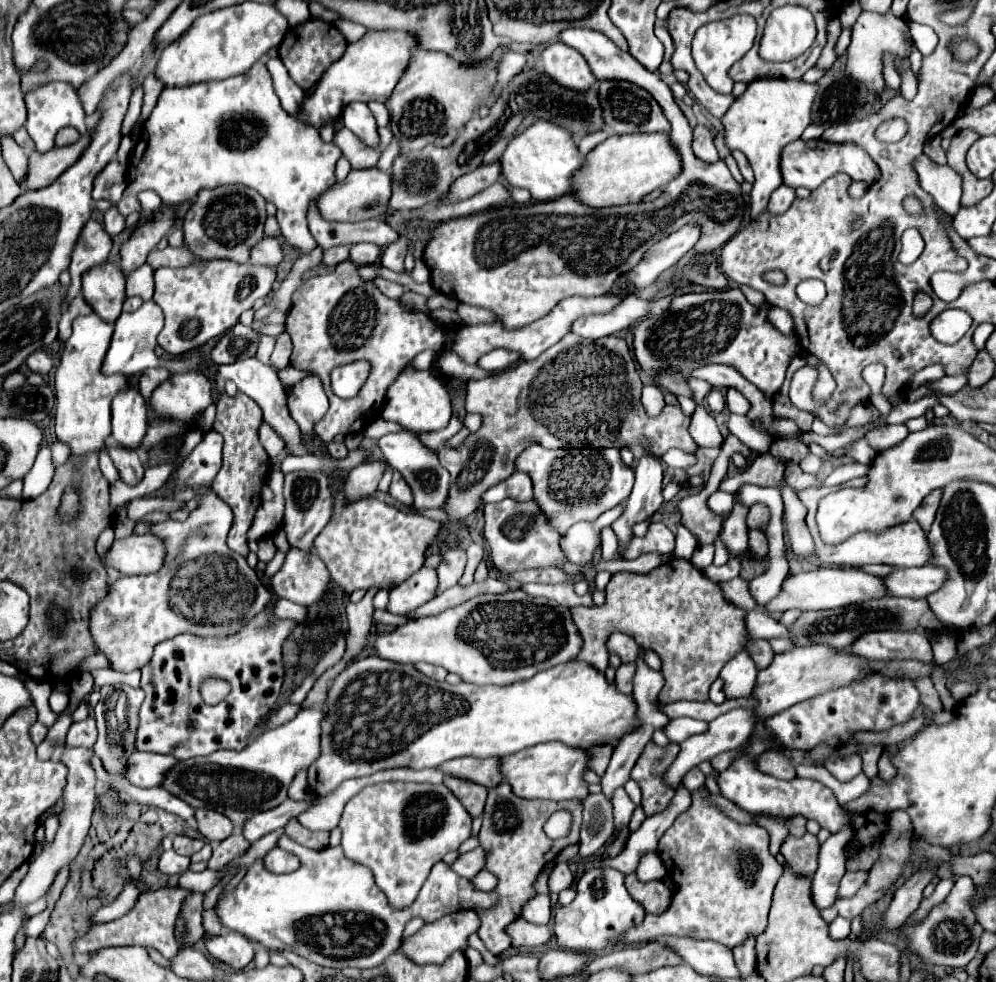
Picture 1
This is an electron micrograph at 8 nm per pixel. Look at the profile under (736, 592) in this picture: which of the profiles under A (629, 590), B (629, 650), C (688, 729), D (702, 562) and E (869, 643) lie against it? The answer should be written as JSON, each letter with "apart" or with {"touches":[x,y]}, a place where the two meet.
{"A":{"touches":[729,599]},"B":"apart","C":"apart","D":"apart","E":"apart"}

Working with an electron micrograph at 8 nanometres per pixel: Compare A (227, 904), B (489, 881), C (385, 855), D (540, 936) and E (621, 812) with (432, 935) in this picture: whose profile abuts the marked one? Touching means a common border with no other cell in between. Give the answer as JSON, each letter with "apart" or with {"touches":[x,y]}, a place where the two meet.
{"A":{"touches":[448,914]},"B":"apart","C":"apart","D":"apart","E":"apart"}

